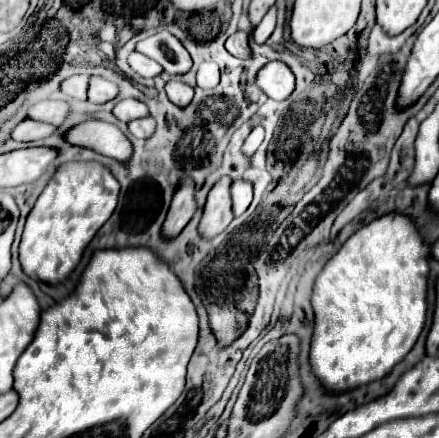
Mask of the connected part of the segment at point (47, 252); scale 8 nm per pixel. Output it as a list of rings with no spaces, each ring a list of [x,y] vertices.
[[[73,161],[61,165],[27,217],[19,245],[19,261],[23,273],[49,285],[67,281],[79,265],[87,245],[115,211],[117,197],[117,179],[113,179],[113,175],[109,175],[109,171],[99,163]]]

